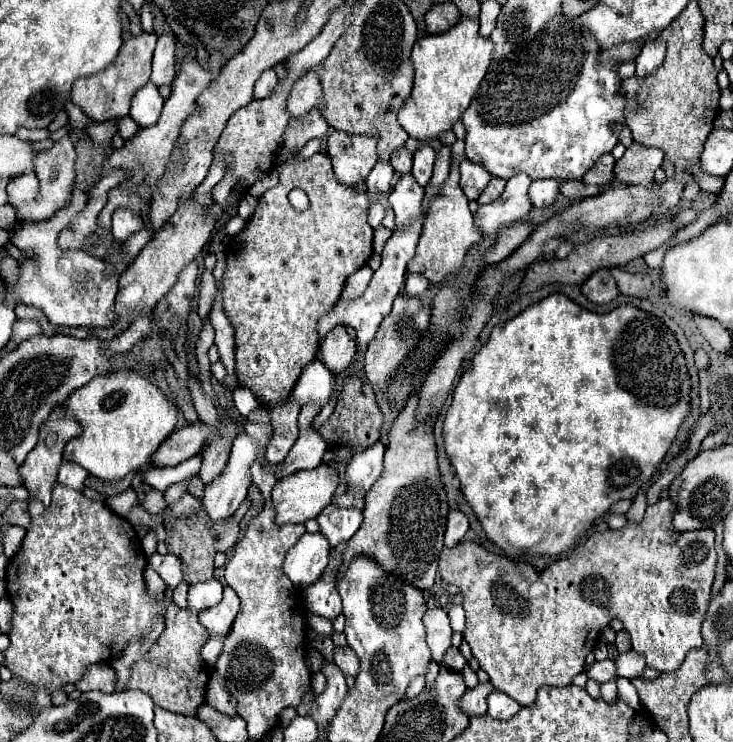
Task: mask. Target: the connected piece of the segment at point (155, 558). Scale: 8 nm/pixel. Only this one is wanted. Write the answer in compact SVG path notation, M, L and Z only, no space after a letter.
M159 553L151 555L149 557L149 565L161 575L165 585L171 587L171 589L175 589L183 581L181 561L175 555L171 555L171 553L167 553L167 555L159 555Z

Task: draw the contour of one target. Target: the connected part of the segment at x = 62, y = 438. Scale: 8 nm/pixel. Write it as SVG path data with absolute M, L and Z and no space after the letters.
M55 407L51 411L51 415L47 417L47 421L41 425L39 429L39 441L37 445L33 447L33 451L27 455L25 463L19 467L19 473L23 475L25 479L25 487L39 499L45 503L45 507L49 507L51 503L51 491L53 491L53 485L57 481L57 471L61 467L61 461L63 461L63 449L67 445L67 441L79 437L83 431L83 427L65 413L65 407Z

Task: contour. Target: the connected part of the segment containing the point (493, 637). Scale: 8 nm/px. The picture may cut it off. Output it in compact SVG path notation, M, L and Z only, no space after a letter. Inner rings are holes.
M659 499L655 505L647 507L645 519L641 523L627 523L623 529L619 531L603 531L603 533L593 533L585 543L579 543L573 551L569 551L567 555L551 561L545 569L535 569L531 563L525 561L513 561L507 557L499 557L495 553L489 553L487 549L483 549L477 543L459 543L455 547L443 547L441 555L439 555L439 575L443 581L447 581L449 585L457 585L461 589L463 595L463 609L467 613L467 625L463 631L463 639L469 643L473 657L479 661L481 669L489 675L489 679L493 681L493 687L497 691L503 691L505 695L513 697L519 705L531 705L537 697L539 687L549 685L549 687L565 687L571 685L573 677L585 671L585 657L595 649L597 637L599 633L613 621L613 619L621 619L625 631L631 637L631 645L633 651L641 653L647 657L647 665L659 671L675 671L689 649L701 647L703 645L703 637L701 637L701 625L705 621L705 611L709 607L709 599L711 599L711 583L713 583L713 569L715 569L715 547L713 547L713 531L711 529L701 529L701 531L689 531L689 533L673 533L671 531L671 519L675 513L675 505L669 499Z

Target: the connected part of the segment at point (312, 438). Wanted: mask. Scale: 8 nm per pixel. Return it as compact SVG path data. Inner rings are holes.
M310 425L299 433L299 439L293 445L293 449L289 451L283 465L275 467L275 475L287 477L287 475L303 471L303 469L319 467L323 463L323 455L327 449L329 449L329 443Z

